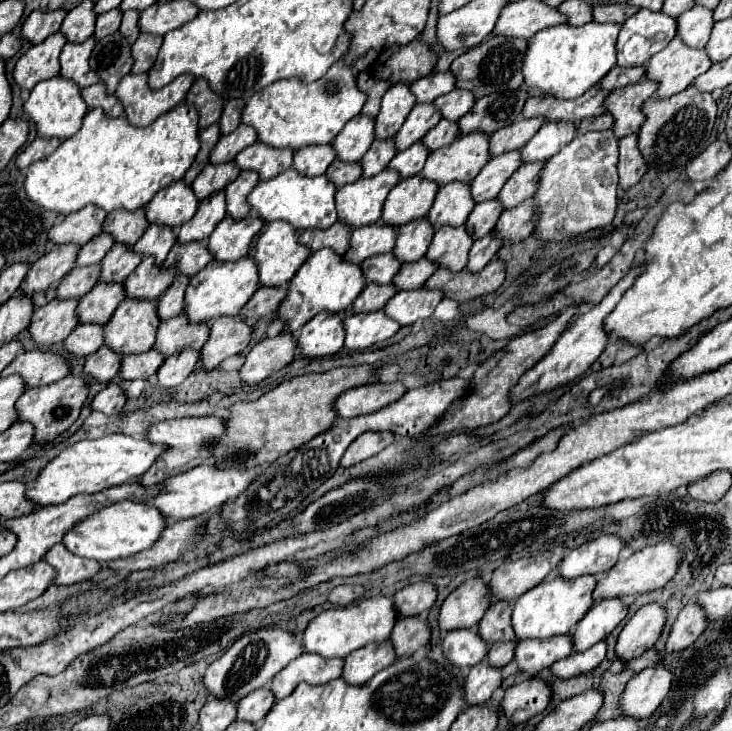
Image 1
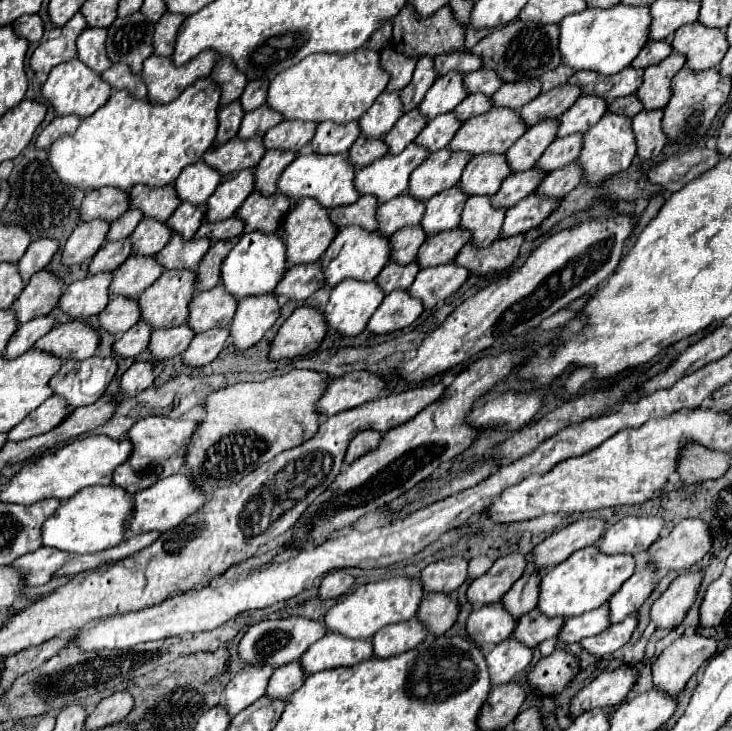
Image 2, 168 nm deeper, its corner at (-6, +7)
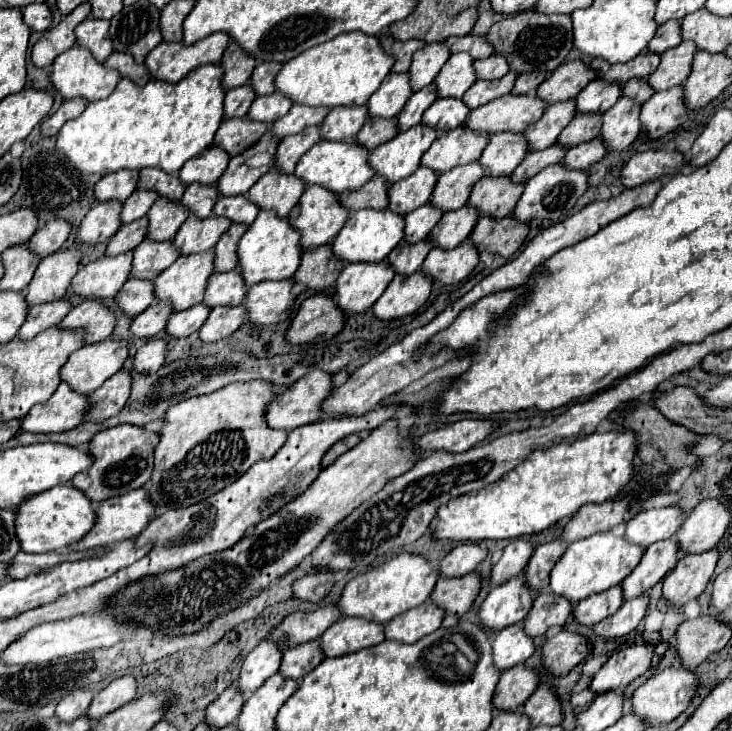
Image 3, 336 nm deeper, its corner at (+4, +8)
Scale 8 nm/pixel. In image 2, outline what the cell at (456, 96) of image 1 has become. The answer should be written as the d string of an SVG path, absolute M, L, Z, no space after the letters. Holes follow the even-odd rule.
M477 70L477 72L471 72L471 74L465 74L463 76L463 86L469 94L477 94L477 92L483 92L485 96L491 96L499 86L501 86L501 80L497 74L493 74L491 70Z

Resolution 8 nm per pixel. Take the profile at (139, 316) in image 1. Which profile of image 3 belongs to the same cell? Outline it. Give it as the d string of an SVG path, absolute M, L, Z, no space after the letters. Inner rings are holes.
M215 249L181 255L155 281L155 301L173 301L175 311L189 309L203 301L205 285L213 275Z

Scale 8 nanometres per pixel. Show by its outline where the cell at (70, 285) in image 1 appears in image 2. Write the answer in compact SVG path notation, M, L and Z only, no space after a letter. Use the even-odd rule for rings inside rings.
M129 238L119 242L107 242L99 248L99 252L89 262L89 276L95 276L99 272L113 272L119 268L131 254Z

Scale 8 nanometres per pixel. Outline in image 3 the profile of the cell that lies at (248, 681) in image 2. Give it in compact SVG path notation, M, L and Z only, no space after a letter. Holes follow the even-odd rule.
M263 639L245 659L241 675L239 675L239 689L243 693L257 691L267 677L279 671L283 651L273 645L273 641Z

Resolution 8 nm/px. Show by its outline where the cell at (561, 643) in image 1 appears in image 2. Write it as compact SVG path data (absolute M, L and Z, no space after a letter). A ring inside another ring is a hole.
M603 604L601 608L595 608L579 618L567 618L563 628L559 630L557 638L563 644L573 644L573 642L579 642L587 636L601 634L603 630L609 628L607 622L609 622L607 620L607 604Z

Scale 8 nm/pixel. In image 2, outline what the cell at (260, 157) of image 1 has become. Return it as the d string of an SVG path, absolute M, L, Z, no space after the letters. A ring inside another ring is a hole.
M283 120L281 124L273 126L267 130L263 136L263 146L265 150L285 150L285 152L301 152L305 144L313 138L313 122L287 122Z

